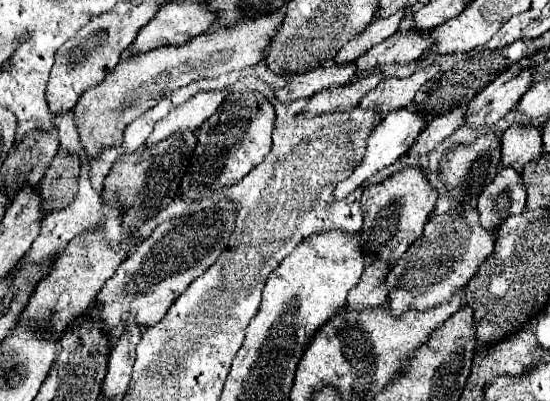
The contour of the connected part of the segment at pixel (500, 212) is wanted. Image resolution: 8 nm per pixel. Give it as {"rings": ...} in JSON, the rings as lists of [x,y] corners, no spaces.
{"rings":[[[503,168],[479,196],[477,212],[481,226],[485,230],[499,230],[505,218],[521,214],[525,198],[521,176],[513,168]]]}

